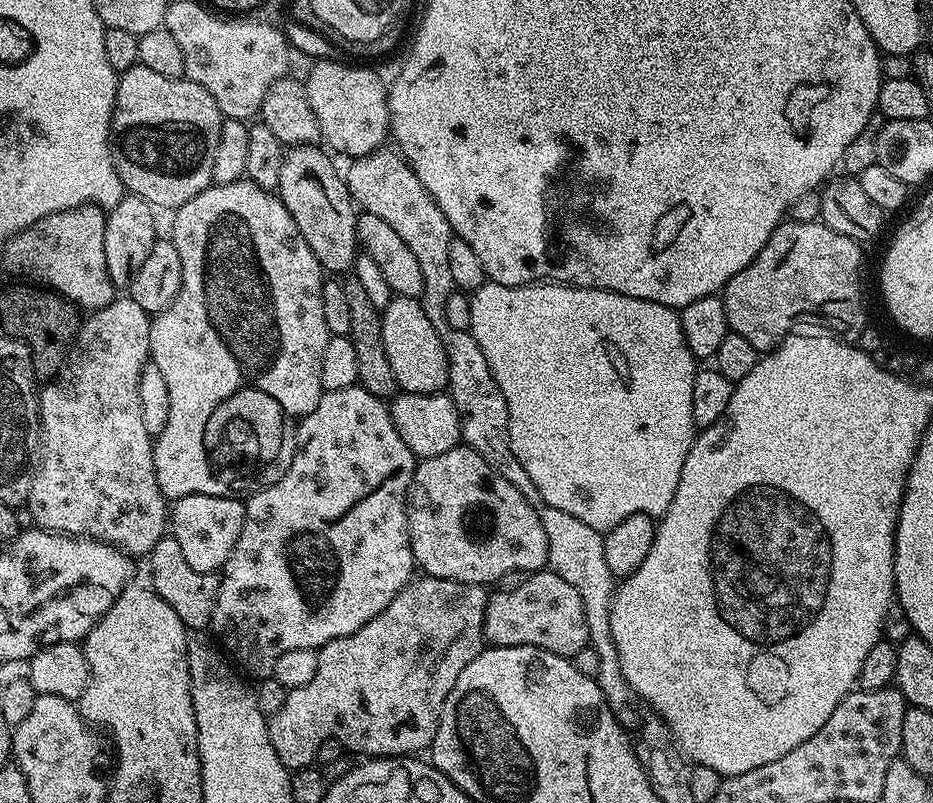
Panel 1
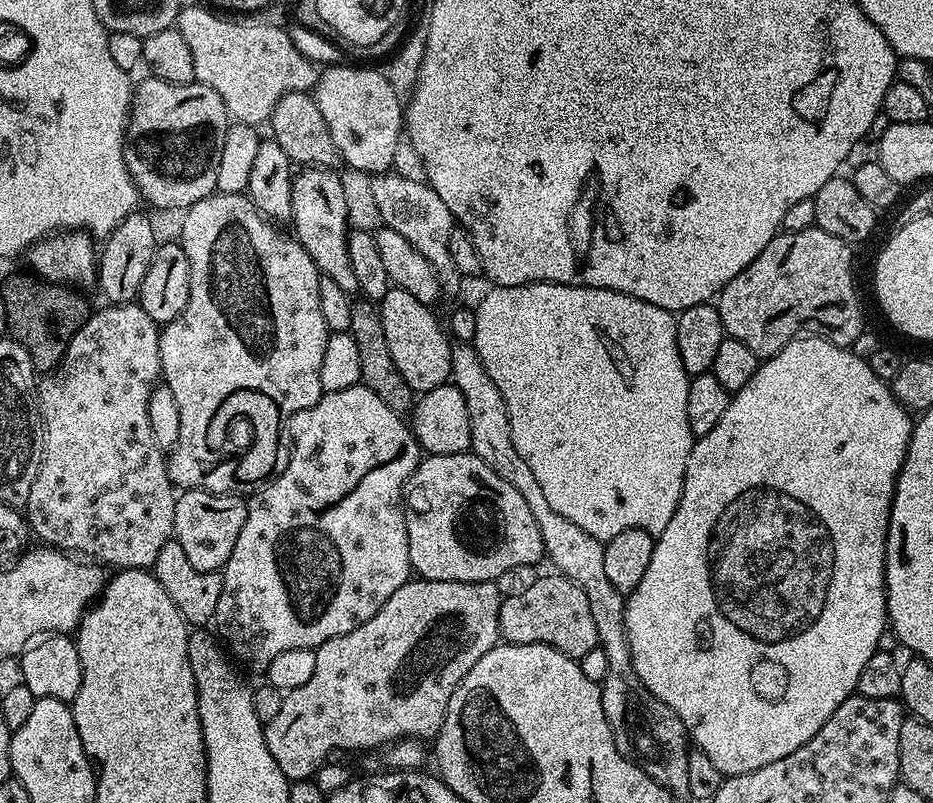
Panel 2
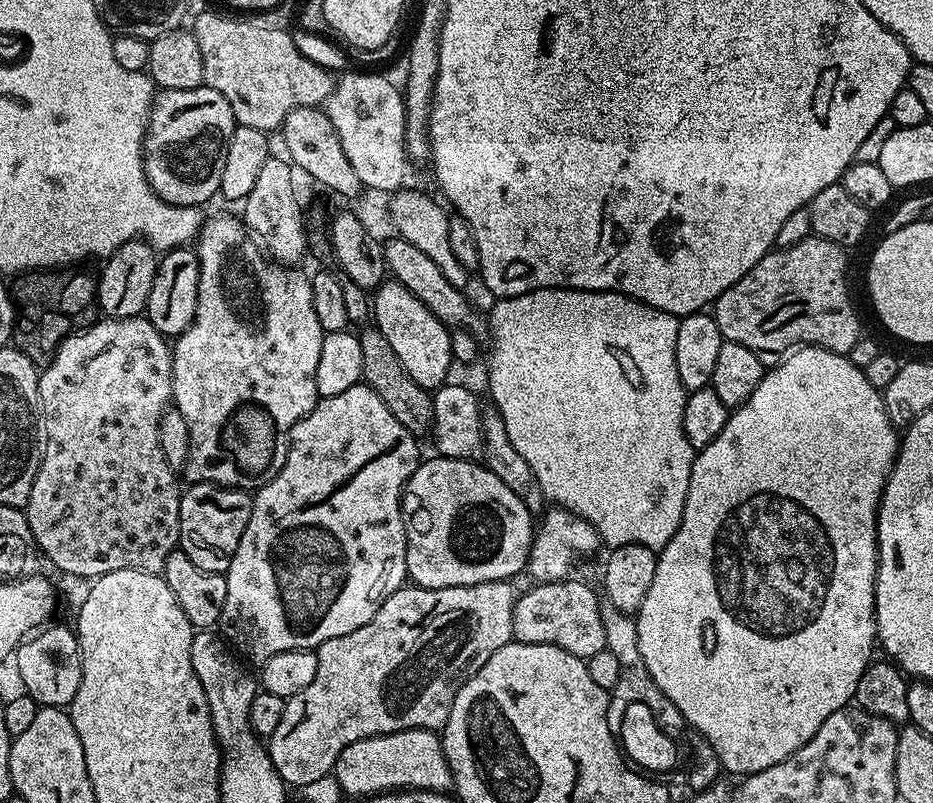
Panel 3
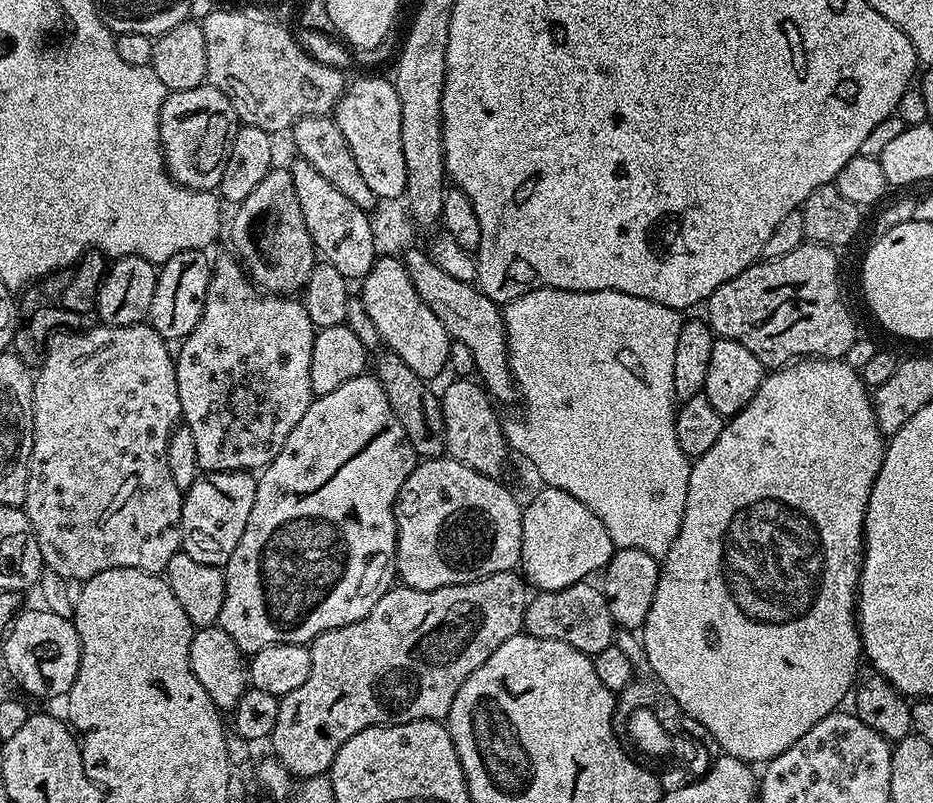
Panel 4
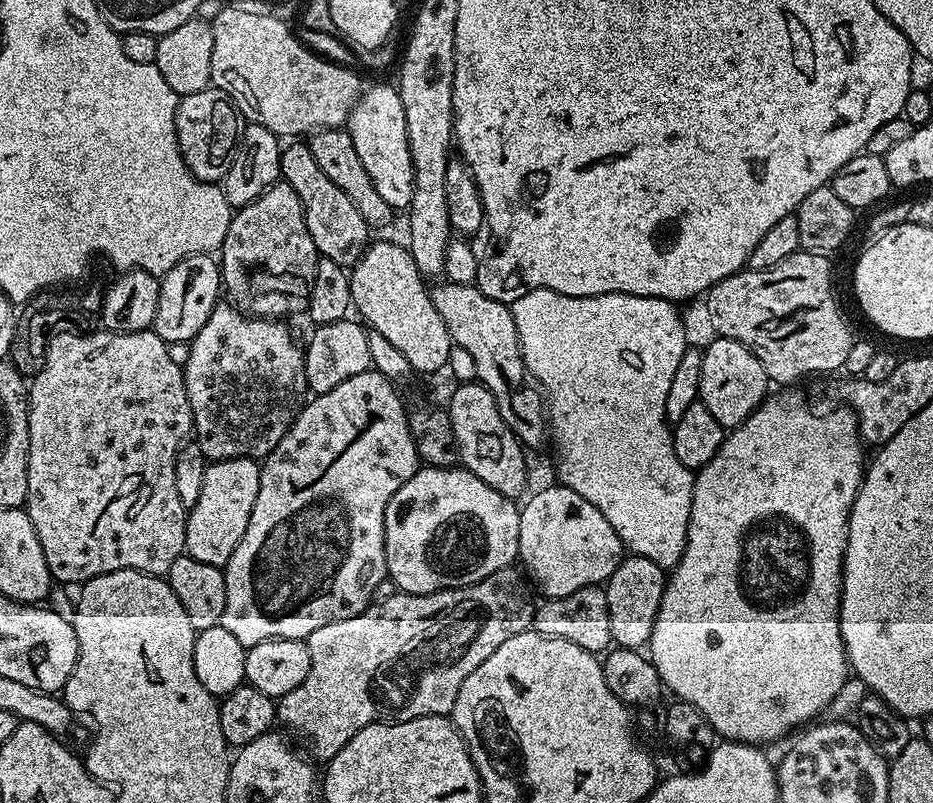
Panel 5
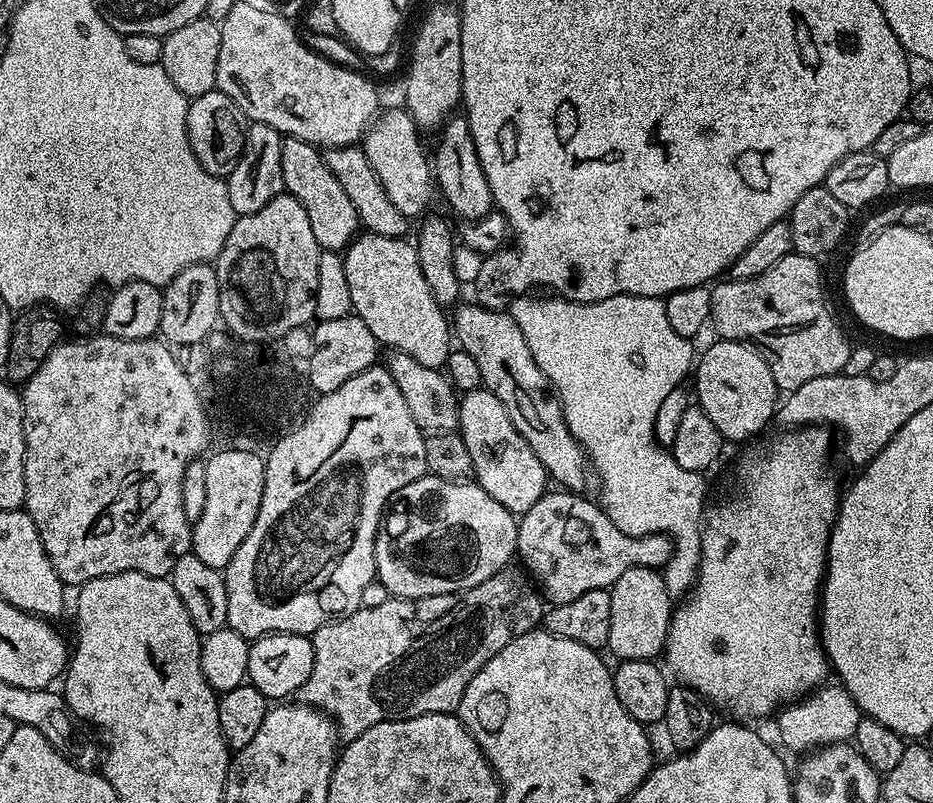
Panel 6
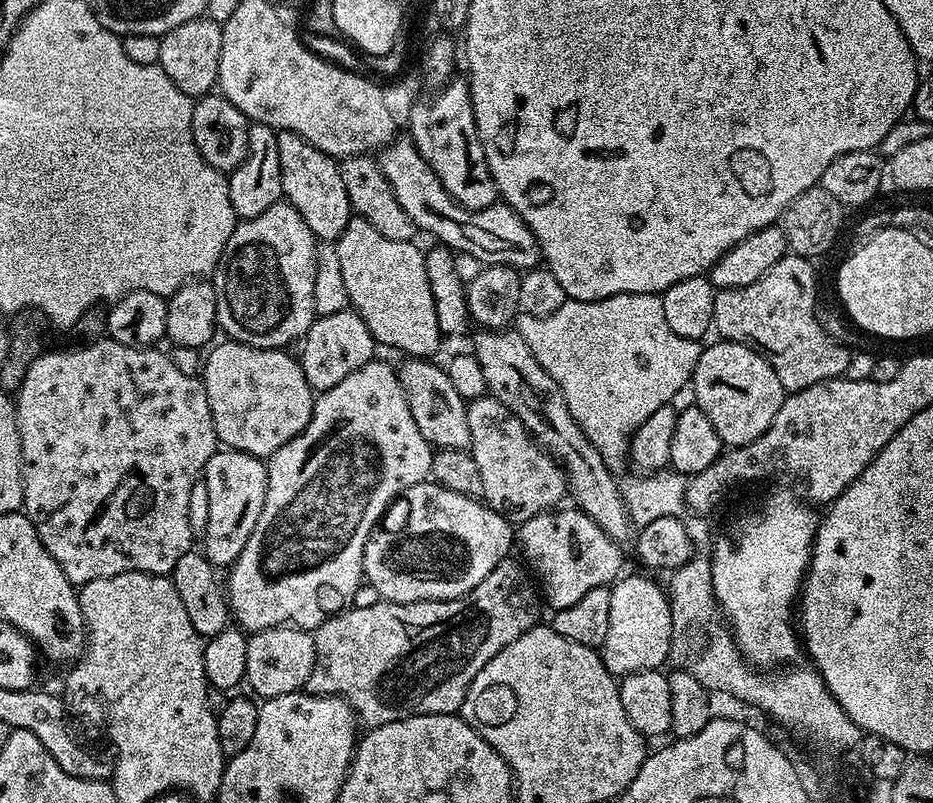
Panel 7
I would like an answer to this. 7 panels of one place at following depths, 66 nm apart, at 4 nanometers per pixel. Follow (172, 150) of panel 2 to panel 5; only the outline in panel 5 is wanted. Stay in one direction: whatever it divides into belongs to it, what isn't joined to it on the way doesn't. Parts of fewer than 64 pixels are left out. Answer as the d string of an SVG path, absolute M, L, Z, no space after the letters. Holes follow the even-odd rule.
M211 86L198 90L198 94L179 97L174 126L180 152L194 178L207 184L223 181L230 170L232 153L236 150L236 142L242 131L241 117L233 108L230 97L220 88Z

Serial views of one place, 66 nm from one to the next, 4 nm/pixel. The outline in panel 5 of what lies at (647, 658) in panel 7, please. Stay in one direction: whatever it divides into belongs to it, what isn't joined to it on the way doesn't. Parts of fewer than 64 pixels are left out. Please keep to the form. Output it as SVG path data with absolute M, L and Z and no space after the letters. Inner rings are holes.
M628 554L621 560L604 588L610 606L610 634L619 647L640 650L647 645L658 618L665 583L665 569L650 562L650 558Z

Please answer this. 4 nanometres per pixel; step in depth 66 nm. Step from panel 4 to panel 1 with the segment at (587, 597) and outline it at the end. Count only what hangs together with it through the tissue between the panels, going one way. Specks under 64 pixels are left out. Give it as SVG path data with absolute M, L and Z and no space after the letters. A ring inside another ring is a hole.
M541 570L521 580L524 581L512 589L504 588L489 595L484 639L491 647L534 646L550 654L572 658L589 645L582 598L578 598L578 590L574 590L566 578L551 570Z

